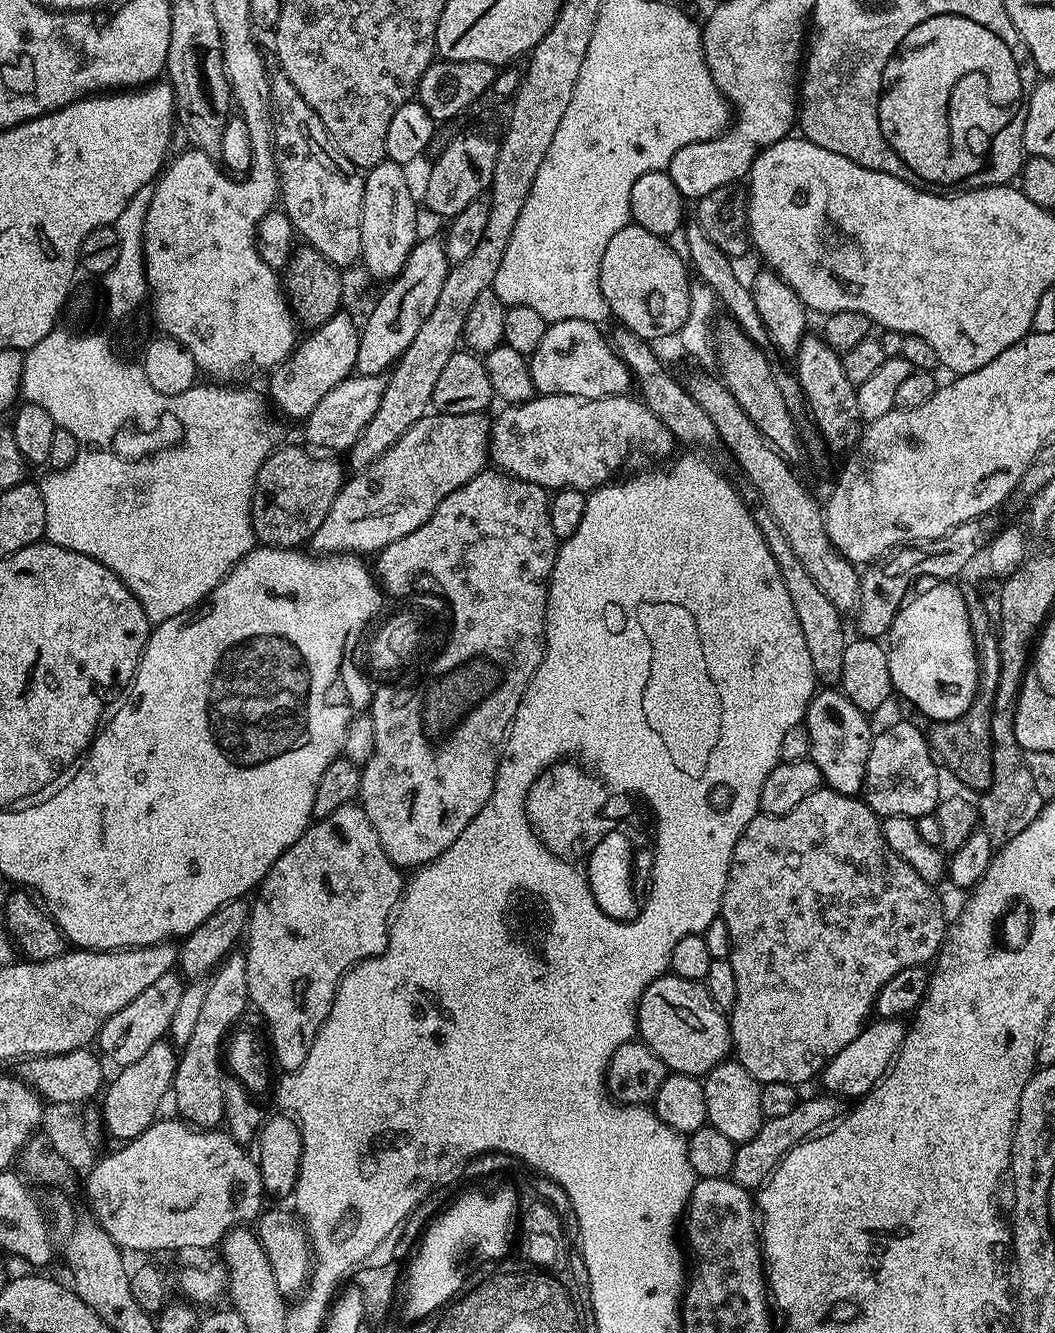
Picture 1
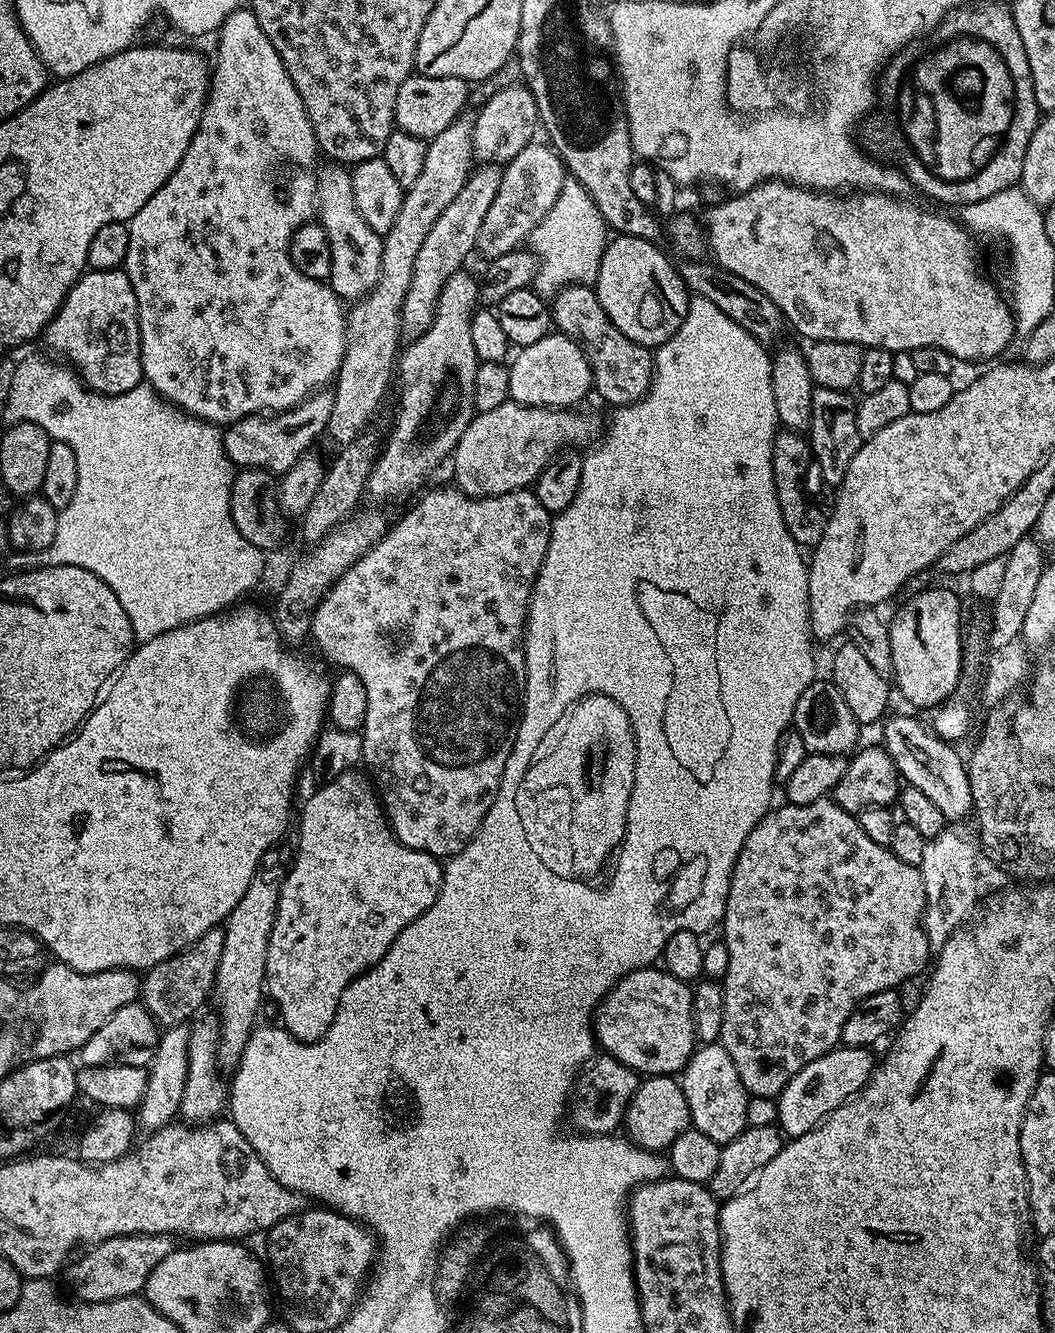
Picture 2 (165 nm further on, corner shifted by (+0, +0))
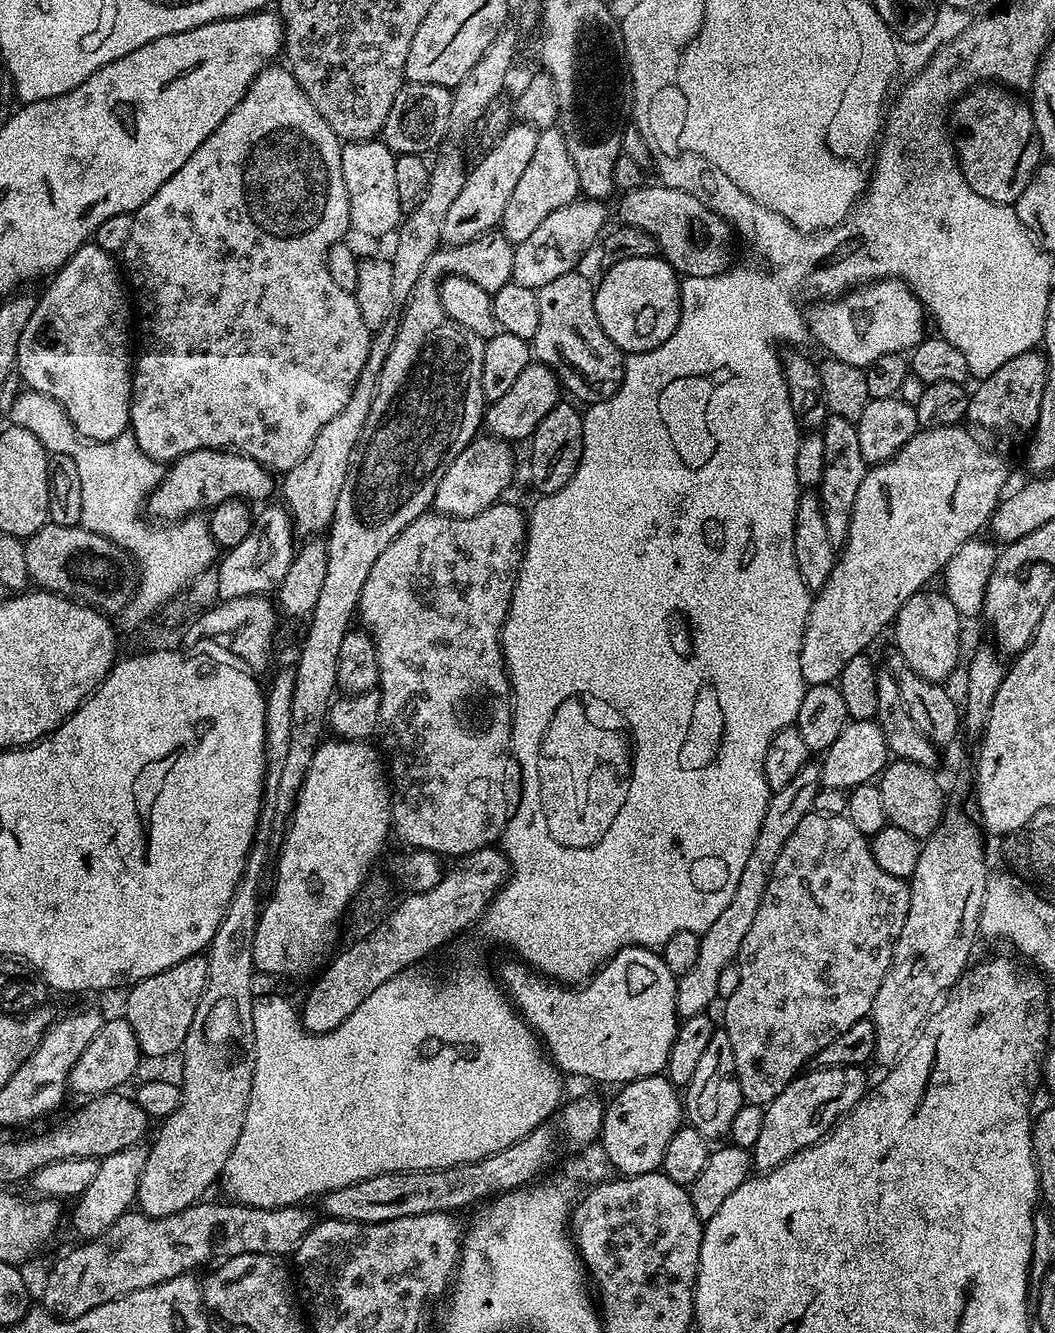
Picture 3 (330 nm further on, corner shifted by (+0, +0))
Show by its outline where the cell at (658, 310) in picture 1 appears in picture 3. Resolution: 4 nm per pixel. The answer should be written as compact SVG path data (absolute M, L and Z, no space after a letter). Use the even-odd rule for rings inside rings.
M659 255L650 258L625 258L617 264L608 264L608 273L601 278L600 284L595 285L596 297L594 310L602 330L620 347L625 354L654 350L674 334L680 317L680 280L678 274L668 264L667 260Z

